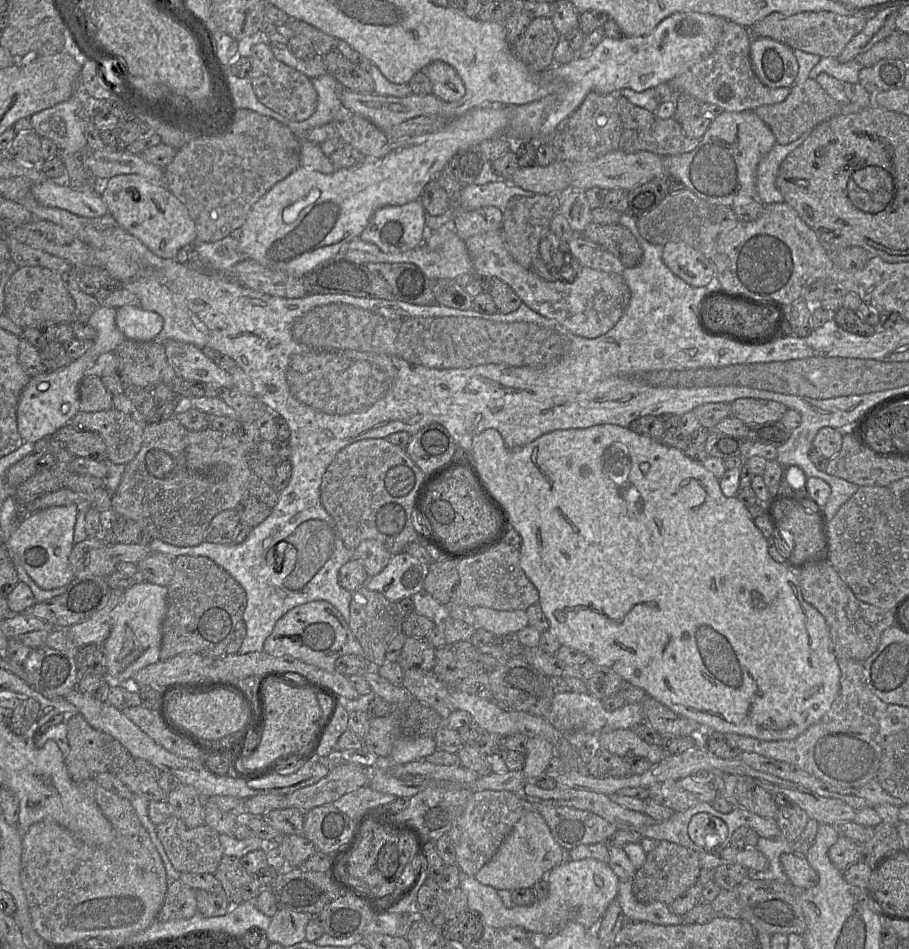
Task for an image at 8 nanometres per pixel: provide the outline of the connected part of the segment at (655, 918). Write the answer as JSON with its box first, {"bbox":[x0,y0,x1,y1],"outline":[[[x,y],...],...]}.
{"bbox":[616,880,683,925],"outline":[[[632,880],[619,882],[616,900],[627,921],[647,922],[656,925],[679,925],[683,923],[683,917],[674,914],[669,905],[662,902],[639,902],[633,893]]]}

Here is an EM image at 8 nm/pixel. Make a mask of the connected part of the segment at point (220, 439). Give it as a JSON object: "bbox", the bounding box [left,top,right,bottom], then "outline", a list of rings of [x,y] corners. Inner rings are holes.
{"bbox":[111,417,271,547],"outline":[[[175,417],[165,420],[163,422],[159,422],[156,424],[144,424],[144,433],[143,433],[143,440],[142,440],[142,446],[141,449],[139,451],[139,453],[136,455],[136,457],[129,462],[127,465],[125,465],[125,471],[123,474],[123,477],[121,479],[121,482],[117,488],[117,490],[115,491],[115,493],[112,496],[112,506],[111,508],[113,509],[113,511],[119,516],[119,517],[125,517],[128,519],[131,519],[137,523],[139,523],[141,526],[143,526],[147,532],[149,533],[149,535],[152,537],[152,539],[156,539],[156,540],[161,540],[167,544],[173,545],[173,546],[177,546],[177,547],[194,547],[194,546],[198,546],[201,543],[203,543],[205,541],[206,538],[206,531],[210,525],[210,522],[212,521],[212,519],[219,514],[222,511],[225,510],[233,510],[237,507],[237,505],[243,501],[246,500],[248,498],[258,498],[258,495],[260,493],[260,489],[264,486],[264,485],[271,485],[271,484],[264,484],[262,483],[251,471],[251,469],[249,468],[248,462],[247,462],[247,456],[248,453],[244,447],[244,445],[242,444],[242,442],[239,440],[239,438],[235,435],[235,434],[227,434],[227,433],[223,433],[221,431],[217,431],[214,429],[211,429],[209,427],[207,427],[206,429],[199,431],[199,432],[192,432],[187,430],[186,428],[184,428]]]}

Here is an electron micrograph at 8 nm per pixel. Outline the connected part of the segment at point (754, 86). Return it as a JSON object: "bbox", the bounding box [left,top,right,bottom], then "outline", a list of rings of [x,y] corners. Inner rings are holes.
{"bbox":[668,22,791,112],"outline":[[[725,22],[721,38],[710,56],[680,73],[668,84],[676,94],[687,94],[701,103],[714,104],[725,112],[752,111],[763,105],[783,102],[791,88],[771,88],[764,85],[753,71],[750,45],[754,36],[739,24]]]}

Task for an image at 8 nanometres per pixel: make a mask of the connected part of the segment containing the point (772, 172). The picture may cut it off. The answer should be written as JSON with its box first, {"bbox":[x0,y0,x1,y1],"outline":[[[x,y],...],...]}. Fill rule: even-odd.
{"bbox":[756,130,812,205],"outline":[[[807,130],[799,139],[788,144],[775,144],[770,152],[760,161],[757,169],[756,198],[763,205],[784,202],[784,198],[776,186],[776,177],[783,160],[798,148],[812,133]]]}

